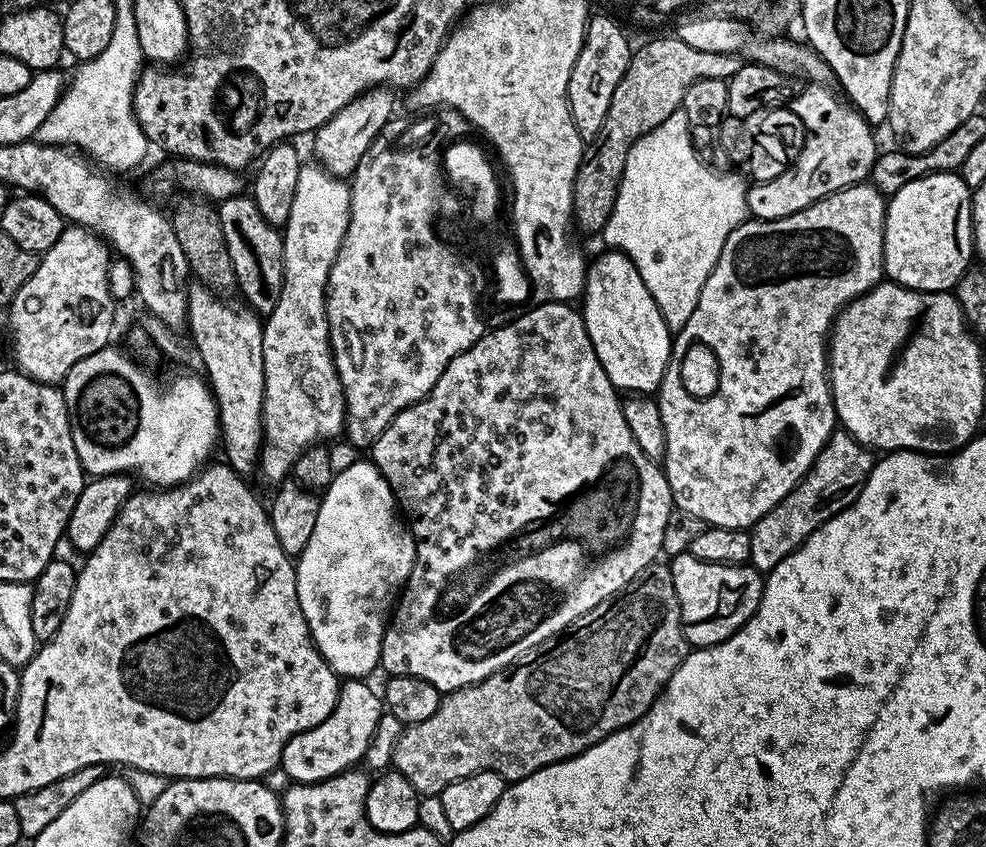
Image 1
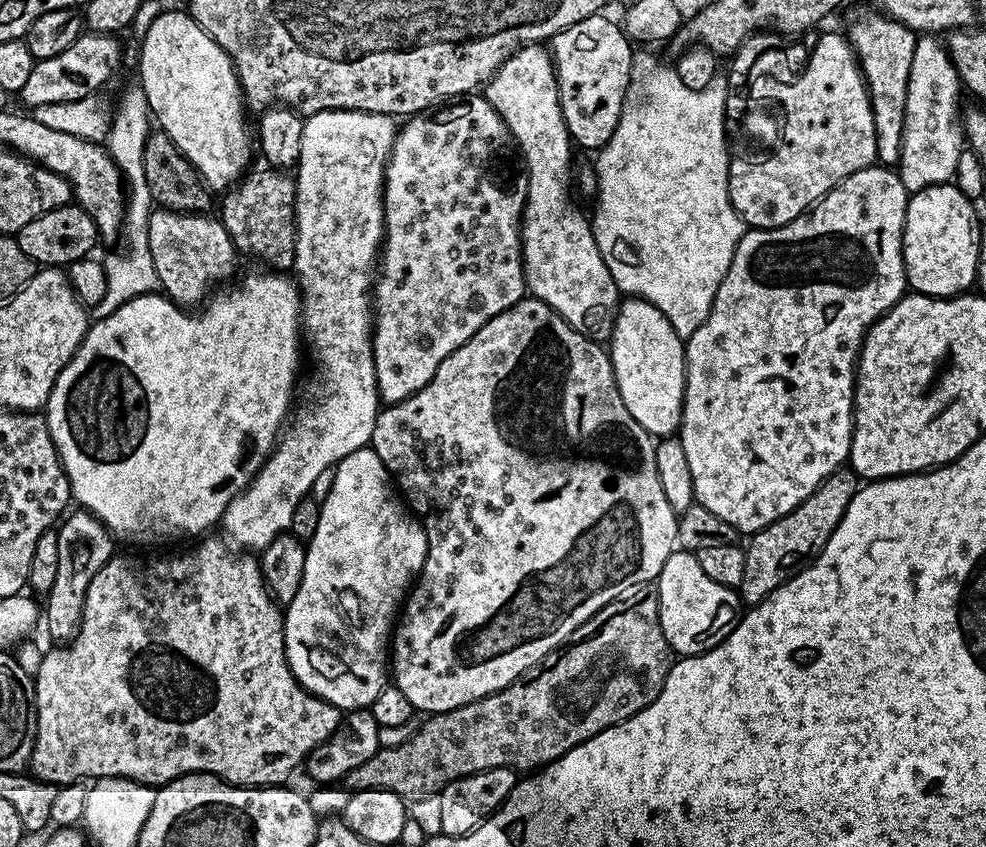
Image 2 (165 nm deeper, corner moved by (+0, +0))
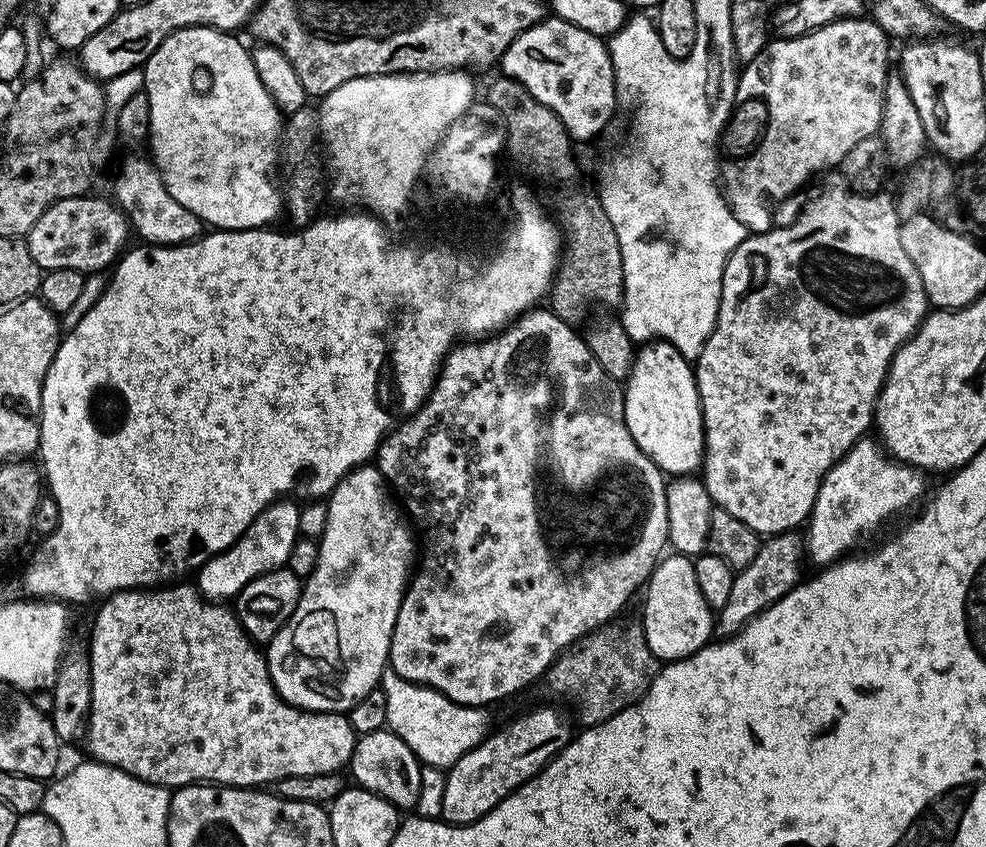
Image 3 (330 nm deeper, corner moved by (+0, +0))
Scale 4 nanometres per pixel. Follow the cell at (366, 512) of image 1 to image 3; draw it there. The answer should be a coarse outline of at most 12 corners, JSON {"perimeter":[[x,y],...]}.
{"perimeter":[[375,466],[326,503],[316,568],[268,641],[306,712],[377,691],[414,536]]}

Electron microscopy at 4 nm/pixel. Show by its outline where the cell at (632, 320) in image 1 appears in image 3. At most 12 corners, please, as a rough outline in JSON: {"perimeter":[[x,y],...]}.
{"perimeter":[[637,351],[624,388],[634,442],[669,477],[703,465],[690,361]]}

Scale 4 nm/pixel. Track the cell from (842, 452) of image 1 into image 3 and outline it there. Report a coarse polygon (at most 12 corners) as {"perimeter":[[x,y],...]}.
{"perimeter":[[799,531],[763,541],[714,620],[731,638],[801,583]]}

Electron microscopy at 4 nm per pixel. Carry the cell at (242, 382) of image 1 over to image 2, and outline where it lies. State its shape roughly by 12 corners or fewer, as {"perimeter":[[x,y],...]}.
{"perimeter":[[149,214],[163,295],[203,305],[238,253],[212,214]]}

